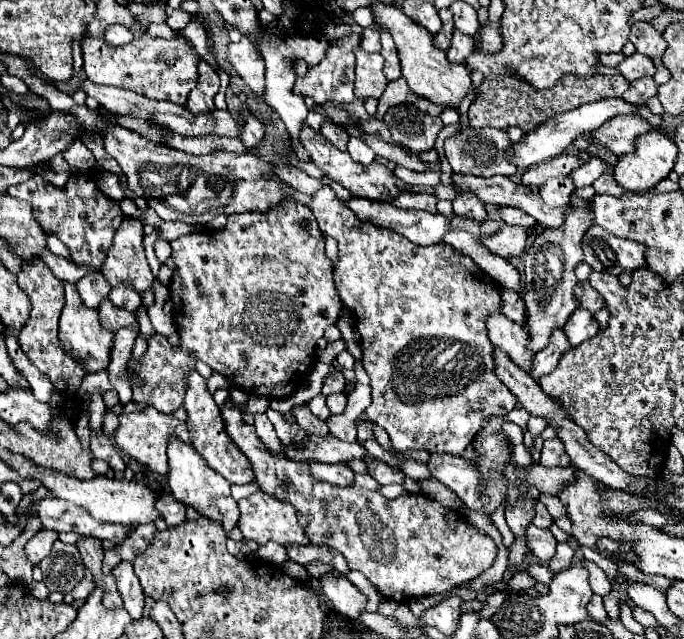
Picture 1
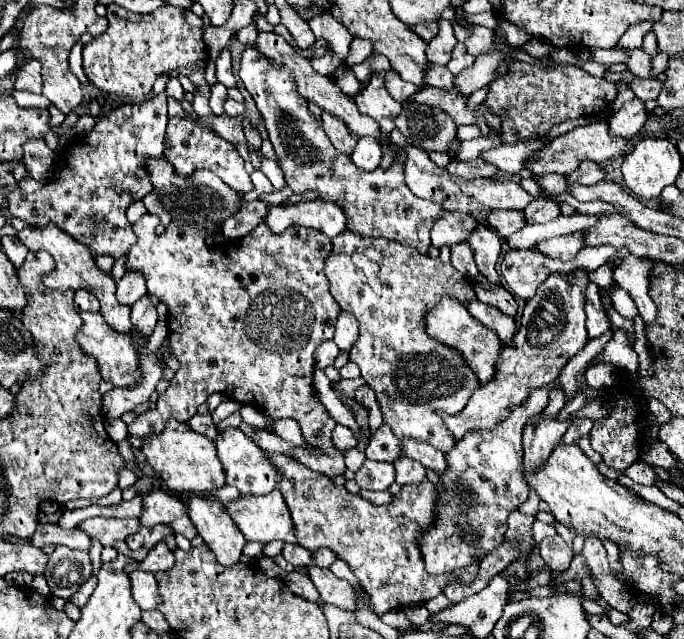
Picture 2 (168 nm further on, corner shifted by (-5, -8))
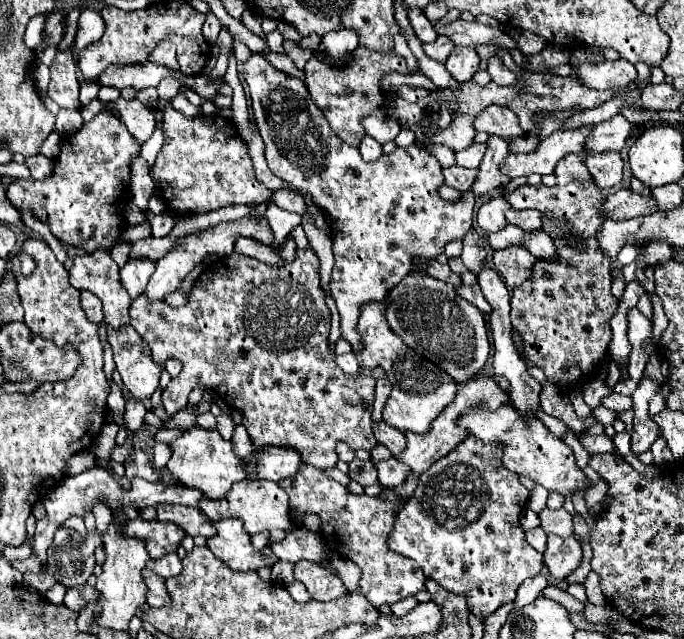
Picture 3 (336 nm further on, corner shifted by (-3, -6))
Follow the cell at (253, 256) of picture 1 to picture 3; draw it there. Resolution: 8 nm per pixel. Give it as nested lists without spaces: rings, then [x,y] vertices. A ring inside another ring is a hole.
[[[302,249],[296,257],[294,263],[286,265],[286,267],[272,267],[266,263],[260,263],[256,259],[244,257],[244,255],[230,255],[226,259],[224,269],[214,271],[210,267],[206,267],[200,277],[194,281],[194,287],[190,291],[190,303],[186,307],[171,307],[163,300],[150,300],[144,294],[138,296],[132,301],[129,309],[130,325],[138,331],[138,335],[148,343],[148,347],[152,349],[152,355],[156,359],[156,363],[164,363],[170,357],[176,357],[182,361],[184,369],[180,371],[178,377],[174,377],[170,381],[170,385],[164,389],[162,393],[162,403],[168,415],[174,415],[176,411],[184,409],[188,405],[188,395],[194,387],[206,387],[210,391],[214,391],[228,407],[236,409],[242,413],[242,425],[246,427],[246,431],[250,433],[252,445],[256,451],[262,451],[262,447],[294,447],[296,451],[302,453],[302,459],[308,465],[314,465],[318,469],[330,469],[336,465],[336,443],[344,441],[350,449],[358,451],[358,449],[366,449],[372,451],[376,447],[376,439],[372,433],[372,403],[374,403],[374,379],[368,375],[346,375],[342,371],[338,371],[338,365],[332,359],[330,353],[330,341],[328,341],[328,333],[330,333],[330,311],[324,303],[324,291],[320,287],[320,277],[318,277],[318,257],[314,255],[312,249]]]

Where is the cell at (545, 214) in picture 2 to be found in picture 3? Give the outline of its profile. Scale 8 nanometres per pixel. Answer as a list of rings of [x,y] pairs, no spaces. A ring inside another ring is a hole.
[[[510,209],[510,211],[506,211],[506,221],[510,225],[522,227],[524,231],[534,231],[534,229],[540,229],[540,225],[542,225],[538,211],[516,211],[516,209]]]

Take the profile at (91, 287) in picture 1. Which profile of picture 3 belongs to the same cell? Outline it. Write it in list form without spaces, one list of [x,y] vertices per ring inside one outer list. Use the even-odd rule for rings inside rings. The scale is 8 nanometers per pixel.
[[[82,291],[82,309],[86,313],[86,319],[90,319],[92,323],[102,323],[104,315],[102,315],[102,303],[96,295],[92,295],[90,291]]]

